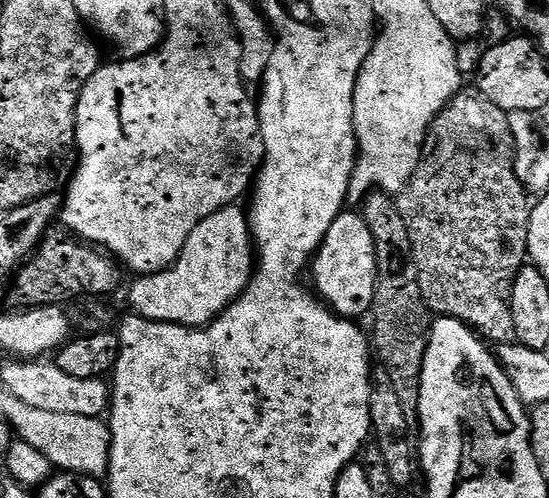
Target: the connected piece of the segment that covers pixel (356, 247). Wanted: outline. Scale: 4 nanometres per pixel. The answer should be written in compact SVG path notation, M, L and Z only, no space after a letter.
M343 212L328 228L322 246L312 262L314 282L321 301L335 314L351 320L369 315L374 299L374 288L378 285L378 264L374 260L374 241L365 226L361 213Z

